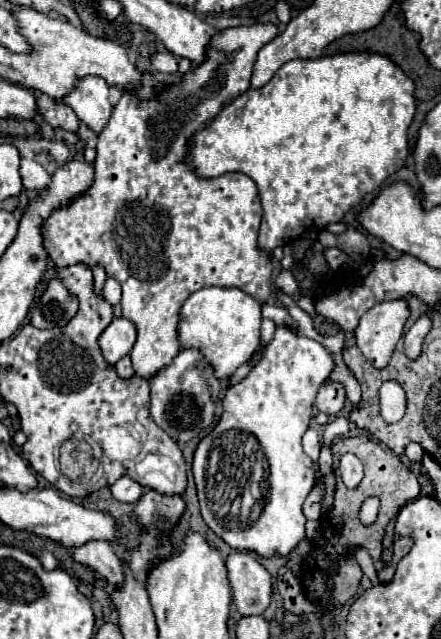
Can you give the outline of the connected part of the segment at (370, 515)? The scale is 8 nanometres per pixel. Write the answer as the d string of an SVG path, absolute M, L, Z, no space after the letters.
M368 498L360 508L360 520L364 524L372 524L378 514L378 498Z

